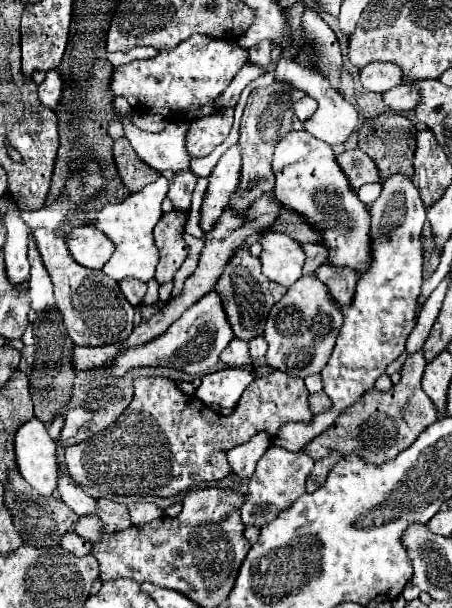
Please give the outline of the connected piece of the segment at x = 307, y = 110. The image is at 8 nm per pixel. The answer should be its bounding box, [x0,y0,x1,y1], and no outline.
[293,97,317,121]

